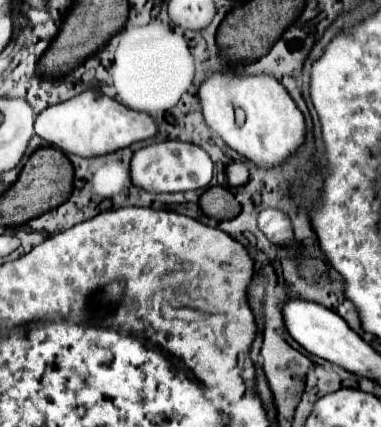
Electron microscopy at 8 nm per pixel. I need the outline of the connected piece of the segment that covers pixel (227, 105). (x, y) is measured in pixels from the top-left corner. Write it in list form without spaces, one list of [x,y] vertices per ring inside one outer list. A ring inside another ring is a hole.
[[[242,70],[214,72],[200,84],[198,98],[206,124],[232,150],[246,156],[256,166],[278,166],[304,142],[304,116],[272,74],[244,74]],[[236,108],[246,112],[246,122],[242,126],[234,120]]]

